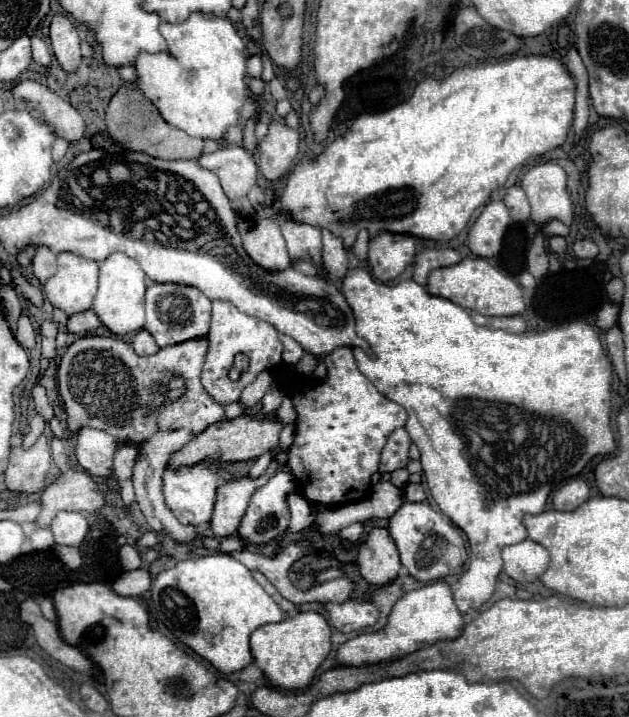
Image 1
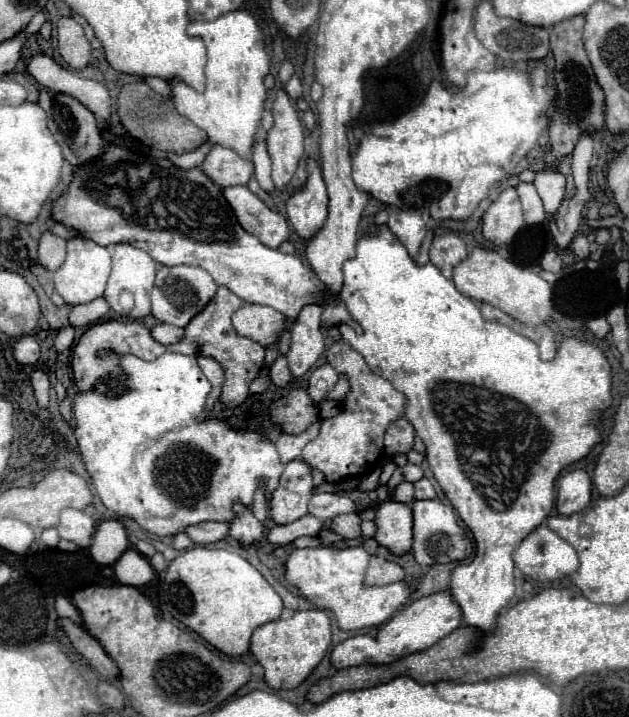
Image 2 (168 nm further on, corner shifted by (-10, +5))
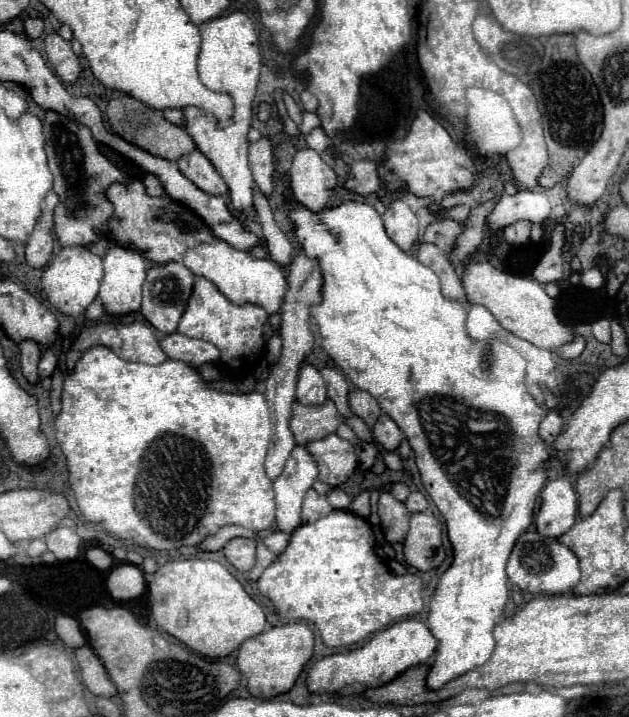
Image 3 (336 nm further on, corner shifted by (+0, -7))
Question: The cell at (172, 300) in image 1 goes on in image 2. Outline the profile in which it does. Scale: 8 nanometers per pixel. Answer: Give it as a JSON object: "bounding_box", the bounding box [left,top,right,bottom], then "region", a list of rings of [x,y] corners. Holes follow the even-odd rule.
{"bounding_box":[151,266,217,328],"region":[[[163,266],[157,272],[155,288],[151,292],[151,304],[153,304],[153,316],[159,322],[173,324],[179,328],[185,328],[217,294],[217,284],[209,276],[207,270],[197,266]]]}

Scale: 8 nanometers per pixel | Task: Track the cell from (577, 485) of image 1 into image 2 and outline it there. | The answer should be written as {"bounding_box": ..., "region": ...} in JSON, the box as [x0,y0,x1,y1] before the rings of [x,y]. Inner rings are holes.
{"bounding_box":[557,470,591,516],"region":[[[585,470],[567,472],[557,486],[557,512],[563,516],[581,512],[591,502],[591,478]]]}

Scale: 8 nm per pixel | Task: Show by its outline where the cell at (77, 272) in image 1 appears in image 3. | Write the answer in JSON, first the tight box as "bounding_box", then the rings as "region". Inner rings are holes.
{"bounding_box":[43,246,103,316],"region":[[[69,246],[57,252],[51,262],[43,268],[43,290],[51,306],[67,316],[79,316],[87,310],[93,300],[99,300],[99,290],[103,282],[103,256],[89,252],[85,246]]]}

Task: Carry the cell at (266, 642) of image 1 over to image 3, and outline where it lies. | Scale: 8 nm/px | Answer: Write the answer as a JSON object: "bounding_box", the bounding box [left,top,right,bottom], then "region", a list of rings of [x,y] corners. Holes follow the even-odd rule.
{"bounding_box":[237,620,313,698],"region":[[[303,620],[287,623],[245,640],[237,652],[237,668],[247,678],[247,688],[255,698],[273,698],[291,690],[303,666],[313,656],[313,632],[307,623]]]}

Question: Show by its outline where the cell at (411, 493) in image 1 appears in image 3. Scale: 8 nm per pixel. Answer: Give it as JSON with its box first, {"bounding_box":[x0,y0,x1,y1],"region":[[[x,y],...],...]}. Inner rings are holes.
{"bounding_box":[405,492,427,512],"region":[[[411,492],[409,498],[405,500],[405,506],[409,508],[409,512],[423,512],[427,510],[427,498],[421,492]]]}

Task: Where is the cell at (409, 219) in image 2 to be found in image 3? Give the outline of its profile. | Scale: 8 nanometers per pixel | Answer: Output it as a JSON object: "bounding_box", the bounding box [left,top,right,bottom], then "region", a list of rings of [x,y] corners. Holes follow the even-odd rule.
{"bounding_box":[385,200,417,250],"region":[[[393,200],[385,214],[385,230],[389,232],[389,238],[399,246],[409,250],[413,246],[413,242],[417,240],[417,216],[415,212],[401,200]]]}

